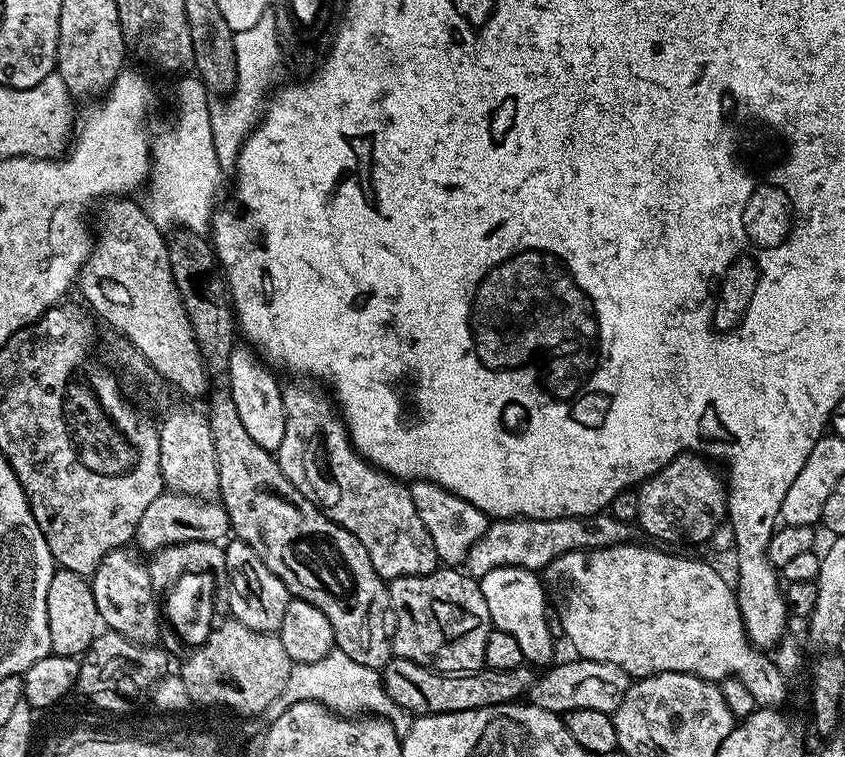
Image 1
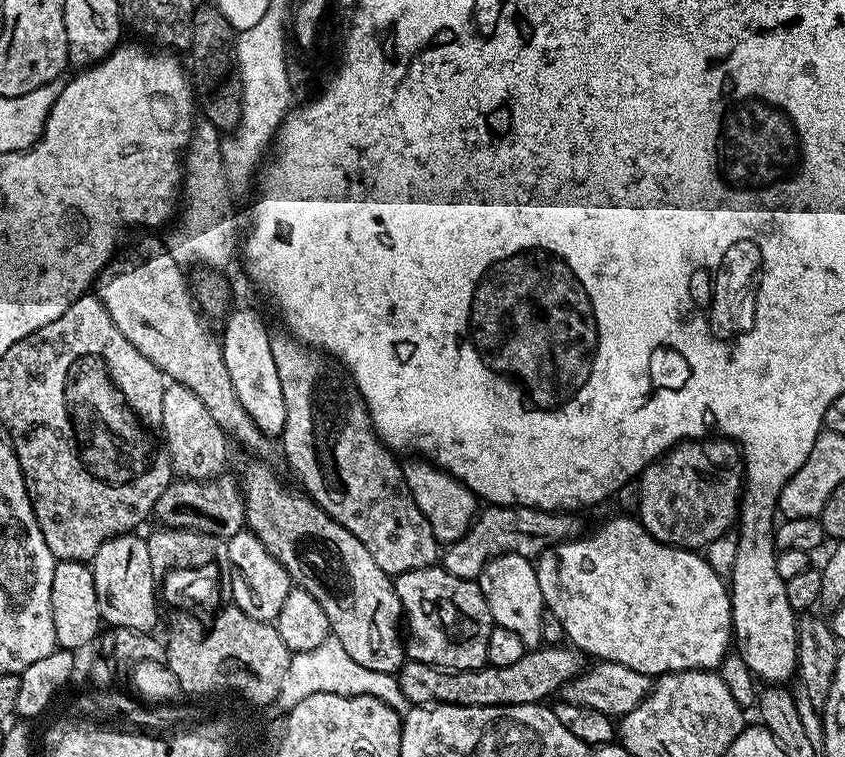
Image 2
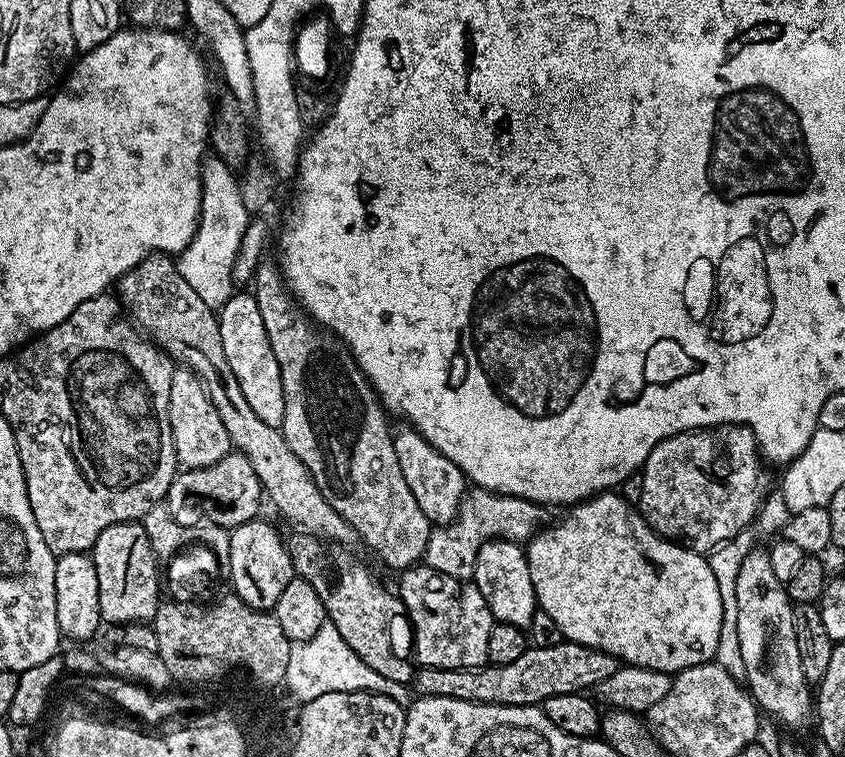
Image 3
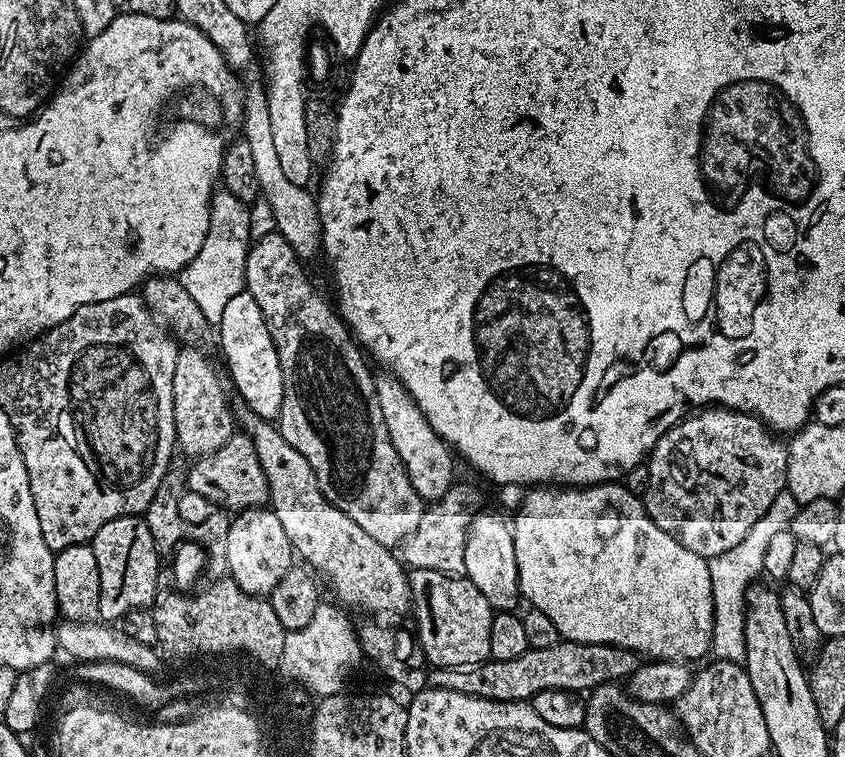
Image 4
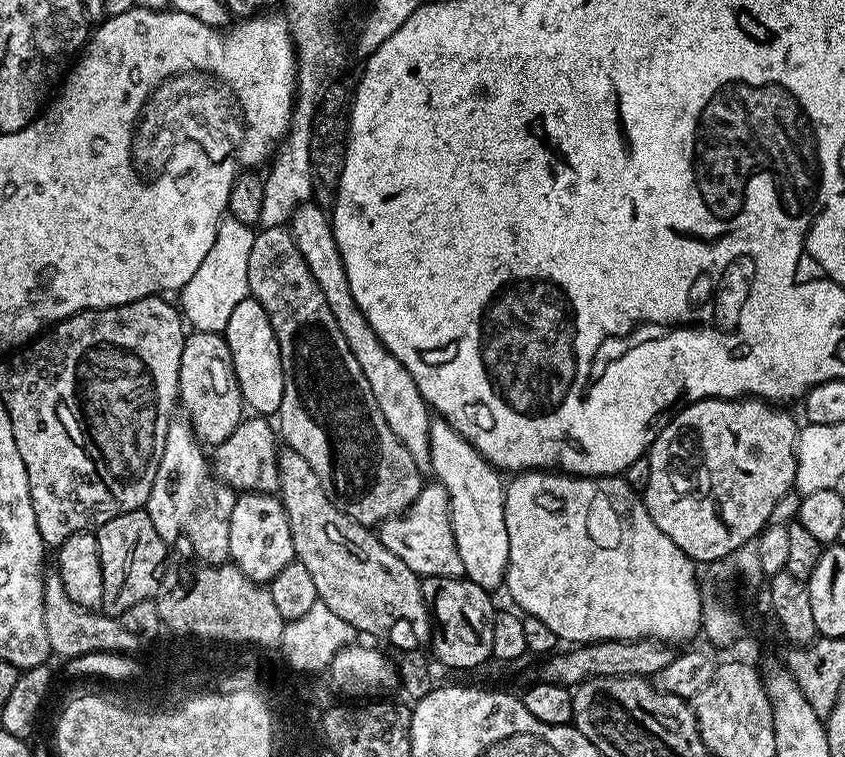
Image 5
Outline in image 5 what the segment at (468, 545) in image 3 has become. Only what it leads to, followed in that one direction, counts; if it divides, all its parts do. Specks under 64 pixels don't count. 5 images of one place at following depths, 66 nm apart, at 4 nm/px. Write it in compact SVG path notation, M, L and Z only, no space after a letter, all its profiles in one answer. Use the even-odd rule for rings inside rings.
M425 483L421 487L418 498L400 516L385 520L379 525L380 541L382 546L386 546L386 550L390 550L390 554L398 554L398 558L402 558L402 562L406 562L406 566L410 566L410 570L414 570L421 578L463 577L464 567L454 540L452 507L448 501L448 492L443 484L431 483Z

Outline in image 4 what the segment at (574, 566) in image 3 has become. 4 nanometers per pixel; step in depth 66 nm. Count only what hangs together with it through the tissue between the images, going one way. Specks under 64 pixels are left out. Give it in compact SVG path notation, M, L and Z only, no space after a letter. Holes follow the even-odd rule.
M623 483L590 484L587 486L532 486L527 489L524 501L516 512L516 521L510 527L514 538L514 558L518 558L518 578L520 579L520 595L531 607L542 610L554 622L561 637L578 642L598 642L613 644L634 650L641 657L654 660L678 660L693 662L709 655L711 649L712 613L711 578L708 561L703 556L694 554L694 550L686 550L682 542L678 542L666 530L662 530L652 521L644 508L643 499L635 496Z

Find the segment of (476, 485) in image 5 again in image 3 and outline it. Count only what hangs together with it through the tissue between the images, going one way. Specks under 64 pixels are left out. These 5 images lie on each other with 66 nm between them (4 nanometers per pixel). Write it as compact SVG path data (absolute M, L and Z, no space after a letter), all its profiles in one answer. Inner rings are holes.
M491 540L478 550L478 562L472 571L472 580L476 588L486 598L490 606L493 621L518 626L528 630L531 619L538 609L534 582L530 582L530 566L525 549L509 540Z

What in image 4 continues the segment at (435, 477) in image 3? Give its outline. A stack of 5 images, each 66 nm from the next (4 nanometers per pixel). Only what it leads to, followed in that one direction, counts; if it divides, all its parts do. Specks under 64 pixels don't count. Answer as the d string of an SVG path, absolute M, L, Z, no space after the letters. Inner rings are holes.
M391 374L375 377L378 406L382 406L382 419L386 421L386 430L390 434L390 442L394 442L394 450L402 458L406 466L406 474L410 474L410 484L418 490L420 499L425 502L435 502L442 499L454 486L452 480L456 476L456 466L453 449L426 422L422 410L402 386L402 382Z

